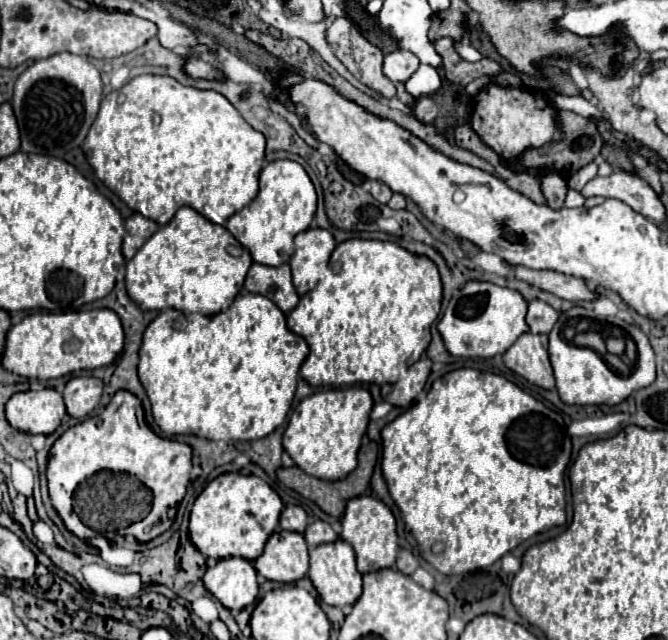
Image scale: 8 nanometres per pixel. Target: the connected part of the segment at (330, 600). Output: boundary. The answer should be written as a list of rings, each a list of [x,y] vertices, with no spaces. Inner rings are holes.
[[[342,539],[334,541],[334,543],[318,545],[318,547],[312,549],[308,577],[312,579],[320,599],[324,603],[328,603],[328,605],[334,605],[334,607],[354,605],[358,601],[358,597],[362,595],[362,575],[358,573],[356,567],[354,549],[346,541],[342,541]]]

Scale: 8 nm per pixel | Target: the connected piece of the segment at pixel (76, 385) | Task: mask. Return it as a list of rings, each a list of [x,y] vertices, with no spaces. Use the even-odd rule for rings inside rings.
[[[74,377],[66,383],[64,401],[70,417],[84,419],[88,417],[102,397],[104,383],[96,377]]]

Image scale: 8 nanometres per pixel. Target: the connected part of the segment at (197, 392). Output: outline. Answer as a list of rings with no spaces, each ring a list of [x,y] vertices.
[[[238,295],[228,311],[214,317],[162,311],[144,331],[138,375],[152,403],[158,427],[168,435],[198,435],[222,441],[254,441],[280,427],[296,393],[308,345],[286,327],[286,315],[264,295]]]

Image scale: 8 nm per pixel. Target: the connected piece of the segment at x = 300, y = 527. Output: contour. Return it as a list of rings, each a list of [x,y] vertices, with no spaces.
[[[288,505],[284,507],[282,515],[280,515],[280,527],[286,531],[296,531],[302,533],[306,529],[308,521],[306,521],[306,511],[298,505]]]

